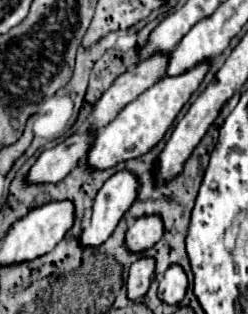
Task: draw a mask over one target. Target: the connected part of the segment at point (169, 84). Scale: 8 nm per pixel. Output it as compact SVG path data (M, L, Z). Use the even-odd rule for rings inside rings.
M205 61L205 65L197 65L197 69L189 69L189 73L181 73L181 77L163 77L153 87L143 91L109 125L99 129L99 135L87 153L87 163L93 165L95 169L109 169L121 163L121 159L125 159L121 155L127 155L127 159L133 159L153 149L163 139L163 135L171 127L177 113L189 101L191 93L199 87L207 71L209 71L209 61Z

